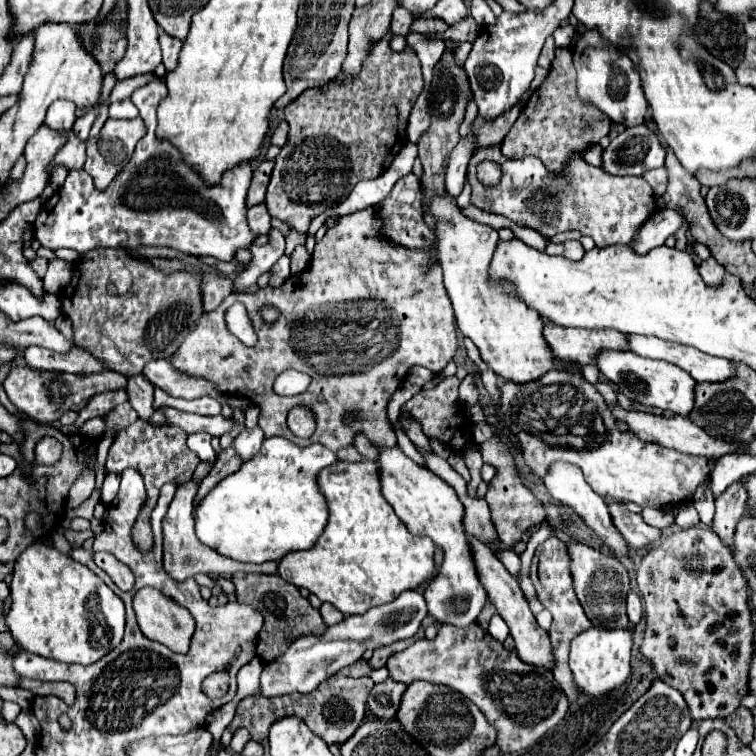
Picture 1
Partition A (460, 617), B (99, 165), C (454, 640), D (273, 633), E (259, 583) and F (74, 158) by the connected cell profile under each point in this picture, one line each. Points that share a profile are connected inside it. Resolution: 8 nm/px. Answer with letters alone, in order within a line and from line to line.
A
B
C
D E
F

